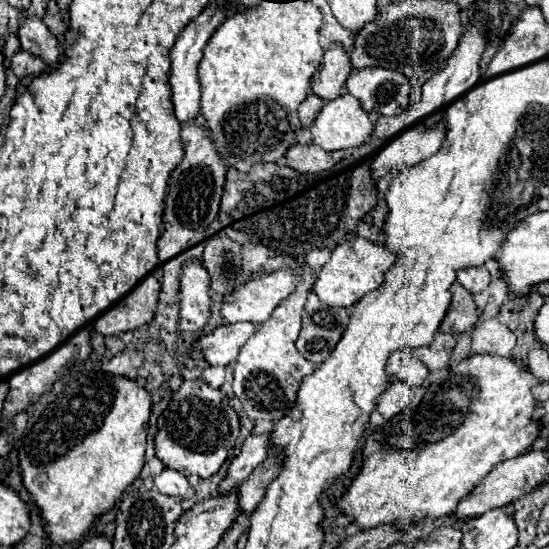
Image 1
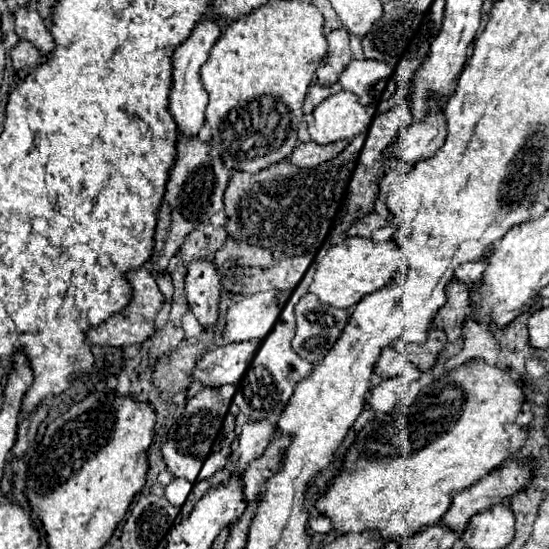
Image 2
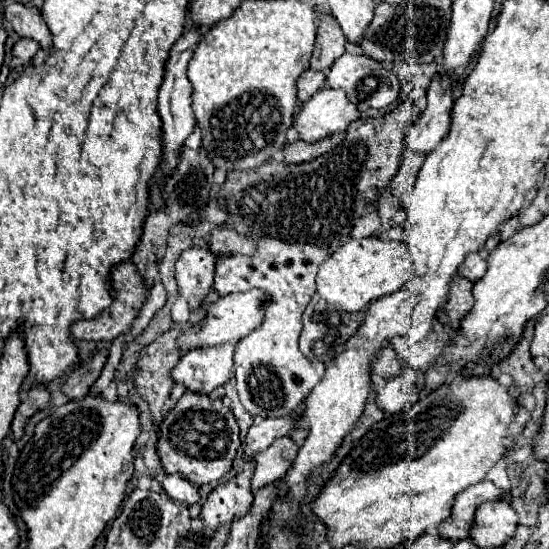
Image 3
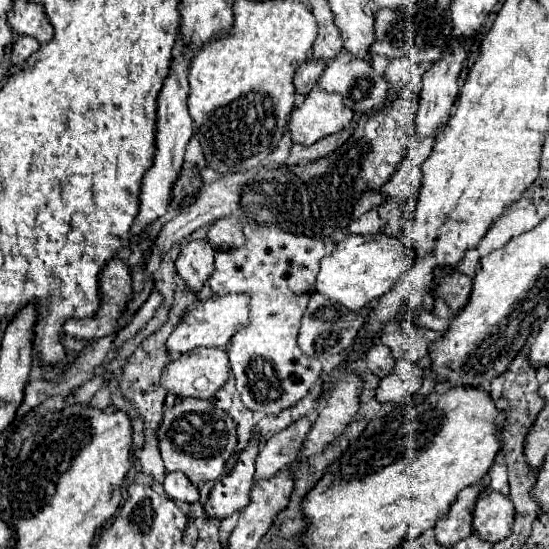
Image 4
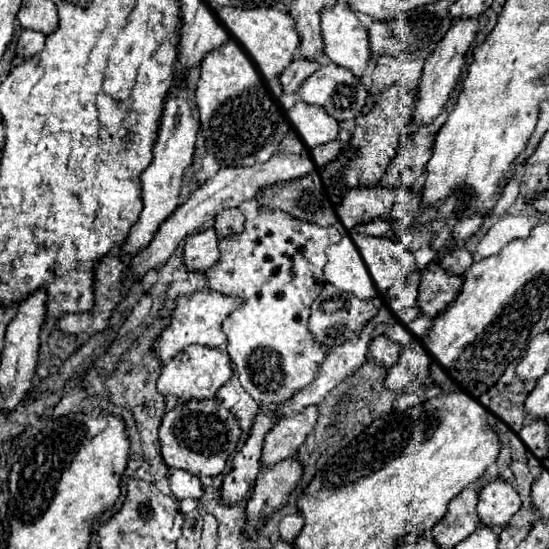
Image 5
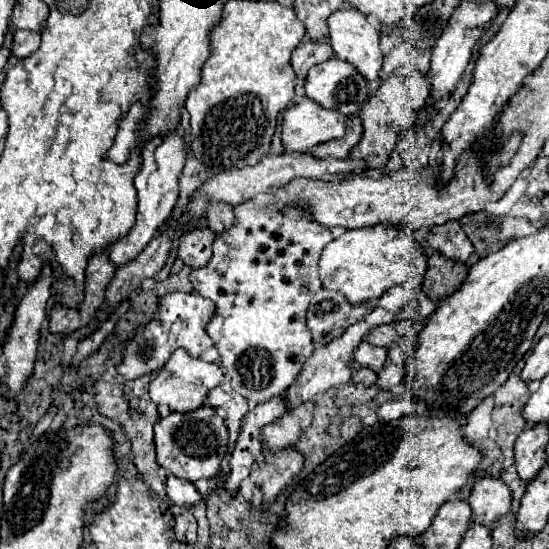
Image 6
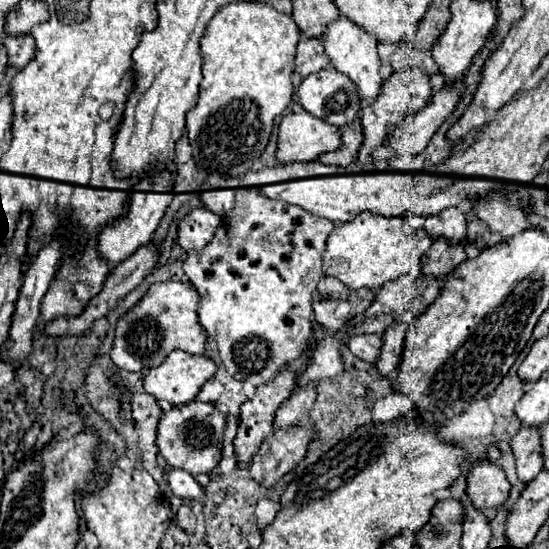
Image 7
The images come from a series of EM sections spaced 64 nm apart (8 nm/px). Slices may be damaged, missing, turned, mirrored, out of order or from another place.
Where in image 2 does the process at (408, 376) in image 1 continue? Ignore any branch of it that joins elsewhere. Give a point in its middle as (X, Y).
(392, 365)

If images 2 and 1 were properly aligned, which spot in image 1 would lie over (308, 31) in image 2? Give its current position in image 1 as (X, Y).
(304, 34)

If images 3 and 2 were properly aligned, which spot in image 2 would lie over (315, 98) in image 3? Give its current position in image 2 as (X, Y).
(323, 102)

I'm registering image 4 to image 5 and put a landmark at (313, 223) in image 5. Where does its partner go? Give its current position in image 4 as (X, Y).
(306, 228)

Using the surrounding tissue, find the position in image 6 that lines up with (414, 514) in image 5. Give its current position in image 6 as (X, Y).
(410, 517)

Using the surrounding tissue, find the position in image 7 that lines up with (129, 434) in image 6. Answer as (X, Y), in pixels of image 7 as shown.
(130, 427)

